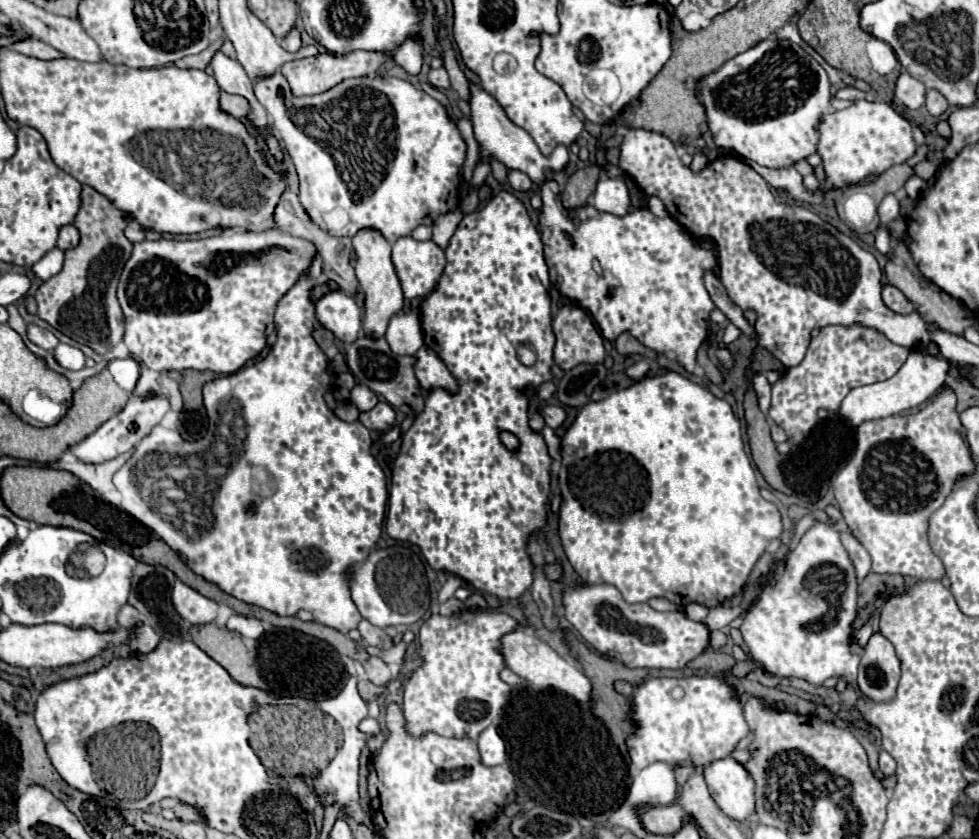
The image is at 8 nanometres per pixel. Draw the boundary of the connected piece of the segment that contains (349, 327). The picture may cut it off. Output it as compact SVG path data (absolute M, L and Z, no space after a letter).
M340 290L330 292L316 302L316 318L344 344L356 342L362 334L362 312L358 310L358 304Z

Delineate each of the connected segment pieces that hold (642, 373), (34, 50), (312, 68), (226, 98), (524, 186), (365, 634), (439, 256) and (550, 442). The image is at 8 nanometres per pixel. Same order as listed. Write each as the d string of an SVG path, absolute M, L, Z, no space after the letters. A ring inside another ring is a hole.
M642 360L628 367L625 372L631 379L640 380L647 375L649 369L647 362Z
M24 40L24 42L18 42L14 44L14 50L20 52L20 54L26 54L26 56L32 56L32 58L38 58L38 60L56 60L56 58L66 58L62 56L56 48L40 42L40 40Z
M354 50L346 56L336 56L330 52L324 52L320 56L312 58L302 58L302 60L292 60L282 68L282 74L286 76L292 92L296 96L312 96L312 94L322 94L342 80L348 78L360 78L360 76L372 76L378 72L378 68L386 62L388 56L380 56L380 52L364 52L364 50Z
M220 92L220 110L242 120L248 114L248 104L244 104L242 96L232 96L226 92Z
M518 170L508 172L508 182L514 190L520 190L520 192L528 192L532 188L532 180L524 172L518 172Z
M366 618L360 620L358 630L360 630L364 642L370 644L370 646L378 646L378 648L390 648L390 646L392 646L392 638L386 636L386 632L384 632L382 628L370 624Z
M402 236L392 244L392 264L408 300L430 294L444 270L444 252L432 242Z
M545 426L539 431L548 446L548 453L553 458L553 463L558 464L561 461L561 438L556 435L555 431L548 426Z

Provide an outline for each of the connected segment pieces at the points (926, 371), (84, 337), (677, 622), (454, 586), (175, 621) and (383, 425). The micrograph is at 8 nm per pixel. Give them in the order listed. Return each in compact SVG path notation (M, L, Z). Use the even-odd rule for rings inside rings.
M914 348L910 352L908 360L904 362L904 366L900 368L900 372L896 372L896 376L892 376L890 380L884 380L884 382L854 388L844 398L844 404L840 406L840 414L846 416L854 426L860 426L866 420L886 418L886 416L916 408L916 406L924 404L928 398L932 398L934 392L938 392L944 386L950 366L952 366L952 362L946 360L944 356L932 356L924 348Z
M84 186L82 206L74 220L74 226L80 230L80 244L66 250L60 274L46 280L34 296L42 320L76 342L90 346L98 354L108 354L124 334L124 318L116 298L116 286L120 272L132 254L132 242L124 236L130 220L132 218L118 210L104 194L96 192L92 186Z
M608 584L602 586L602 596L598 596L598 590L572 590L572 596L562 596L562 604L566 620L580 632L586 644L628 668L686 668L710 642L710 630L702 622L694 622L678 610L658 612L648 604L628 604Z
M450 575L438 594L438 601L443 603L454 596L455 591L464 584L458 576Z
M140 562L132 572L132 590L128 596L128 604L134 606L140 612L140 618L146 624L150 624L156 632L160 632L160 636L168 640L188 640L188 628L184 626L182 618L176 614L170 602L170 592L172 592L174 582L176 582L176 576L168 568Z
M380 402L376 408L372 408L370 412L362 412L360 414L360 422L368 428L368 430L378 430L384 432L394 424L394 410L386 404Z

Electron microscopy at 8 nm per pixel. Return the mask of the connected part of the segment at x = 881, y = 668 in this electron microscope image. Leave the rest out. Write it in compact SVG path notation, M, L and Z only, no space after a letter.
M874 634L858 670L858 682L864 682L864 694L868 686L868 698L874 698L876 702L892 700L896 696L900 672L900 660L892 644L882 634Z

